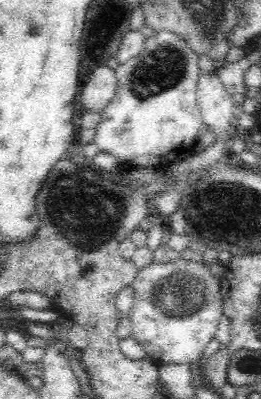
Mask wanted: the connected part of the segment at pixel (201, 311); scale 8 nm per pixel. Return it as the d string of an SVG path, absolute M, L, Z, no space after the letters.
M199 260L150 262L131 283L133 305L129 311L131 337L142 345L146 357L158 365L203 361L204 348L214 338L223 311L221 280Z

